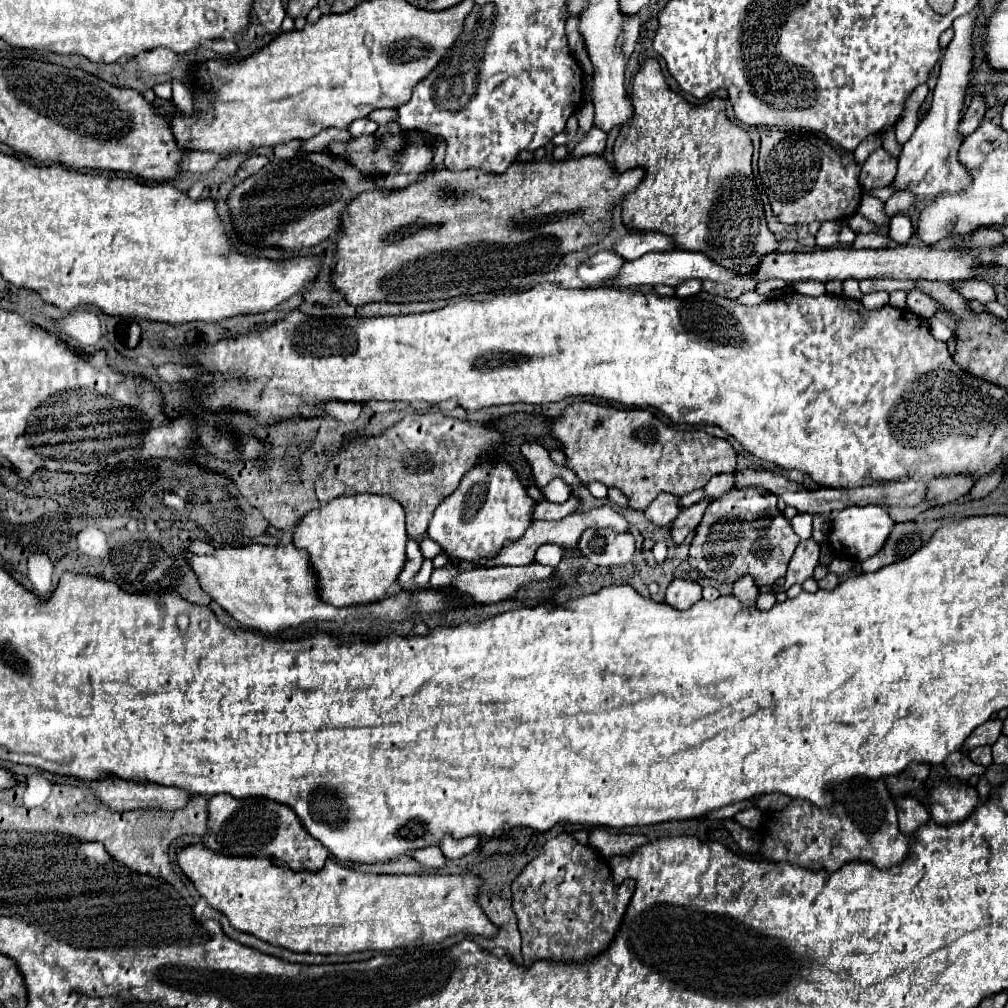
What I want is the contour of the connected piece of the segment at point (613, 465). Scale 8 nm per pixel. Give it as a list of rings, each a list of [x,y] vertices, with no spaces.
[[[574,402],[560,416],[550,420],[550,434],[562,444],[566,466],[576,472],[584,486],[588,486],[590,482],[602,482],[610,488],[616,486],[630,498],[634,510],[642,510],[644,504],[650,504],[662,492],[682,496],[702,488],[716,474],[732,474],[736,470],[736,452],[728,440],[710,438],[702,430],[676,430],[648,410],[628,410],[592,402]]]

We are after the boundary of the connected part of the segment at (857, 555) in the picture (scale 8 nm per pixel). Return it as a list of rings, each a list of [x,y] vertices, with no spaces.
[[[852,506],[852,508],[844,508],[840,514],[836,514],[832,518],[832,528],[828,534],[828,540],[832,542],[834,550],[850,560],[866,560],[868,556],[874,556],[882,546],[884,540],[888,538],[890,530],[894,526],[894,520],[888,514],[888,508],[882,506]]]

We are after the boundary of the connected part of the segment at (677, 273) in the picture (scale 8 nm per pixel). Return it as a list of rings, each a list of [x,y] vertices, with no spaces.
[[[666,250],[666,252],[648,252],[638,260],[626,262],[614,276],[614,284],[618,288],[628,288],[628,286],[642,286],[642,284],[668,284],[668,286],[680,286],[688,278],[700,278],[700,280],[714,280],[714,282],[728,282],[734,272],[722,268],[720,264],[708,260],[708,256],[700,252],[688,252],[688,250]]]

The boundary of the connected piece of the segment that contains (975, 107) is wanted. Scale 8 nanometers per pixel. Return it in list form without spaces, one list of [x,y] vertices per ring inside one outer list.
[[[974,96],[972,102],[970,102],[970,106],[966,108],[962,120],[960,120],[960,128],[958,128],[958,132],[960,132],[962,136],[972,134],[972,132],[980,126],[980,120],[984,118],[984,112],[986,112],[984,98],[982,98],[982,96]]]

